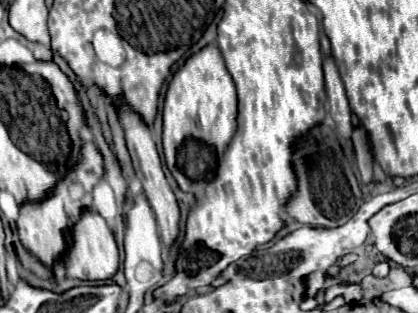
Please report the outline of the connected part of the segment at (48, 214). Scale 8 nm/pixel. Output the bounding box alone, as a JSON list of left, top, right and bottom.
[16,141,104,267]

